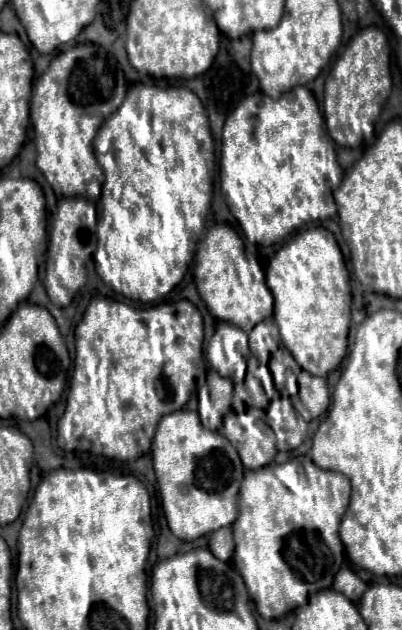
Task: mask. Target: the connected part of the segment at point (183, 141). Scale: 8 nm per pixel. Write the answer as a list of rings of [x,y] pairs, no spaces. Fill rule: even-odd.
[[[135,83],[129,89],[120,110],[102,124],[93,142],[96,159],[106,174],[94,262],[100,278],[118,294],[140,302],[152,302],[168,294],[184,278],[194,258],[213,195],[214,140],[206,110],[192,90],[182,86],[158,88],[158,85],[144,83]]]

